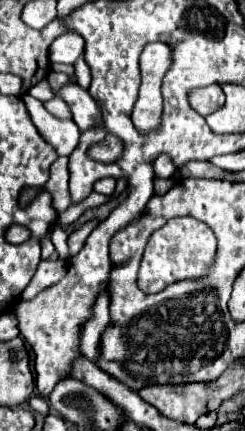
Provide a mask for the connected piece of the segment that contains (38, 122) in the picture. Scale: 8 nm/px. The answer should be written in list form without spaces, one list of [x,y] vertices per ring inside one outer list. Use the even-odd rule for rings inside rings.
[[[29,101],[29,115],[35,121],[35,127],[39,131],[39,135],[57,151],[57,155],[71,155],[73,149],[77,147],[77,141],[81,137],[81,132],[74,121],[59,121],[57,117],[53,117],[51,113],[47,113],[47,109],[43,107],[41,101]]]

